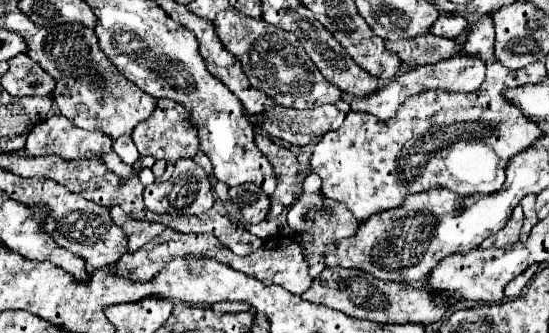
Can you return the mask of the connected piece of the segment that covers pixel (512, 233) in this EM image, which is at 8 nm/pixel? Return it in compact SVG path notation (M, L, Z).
M517 205L517 207L513 209L513 215L511 215L511 219L507 221L505 229L501 229L499 233L487 237L487 239L479 245L479 249L489 249L489 247L509 247L509 245L517 243L517 241L519 241L521 225L523 225L523 209L521 209L521 205Z

